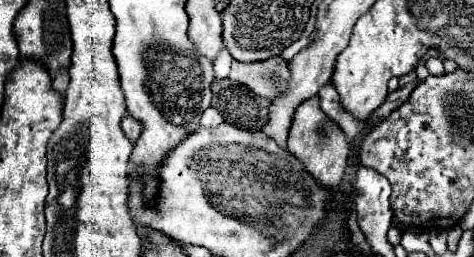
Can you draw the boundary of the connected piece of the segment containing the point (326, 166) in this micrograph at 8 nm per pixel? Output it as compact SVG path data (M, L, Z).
M314 95L296 107L288 135L288 151L292 151L304 163L306 171L312 171L312 175L316 175L324 187L336 187L340 183L346 171L350 145L344 137L344 131L320 109L320 97Z

